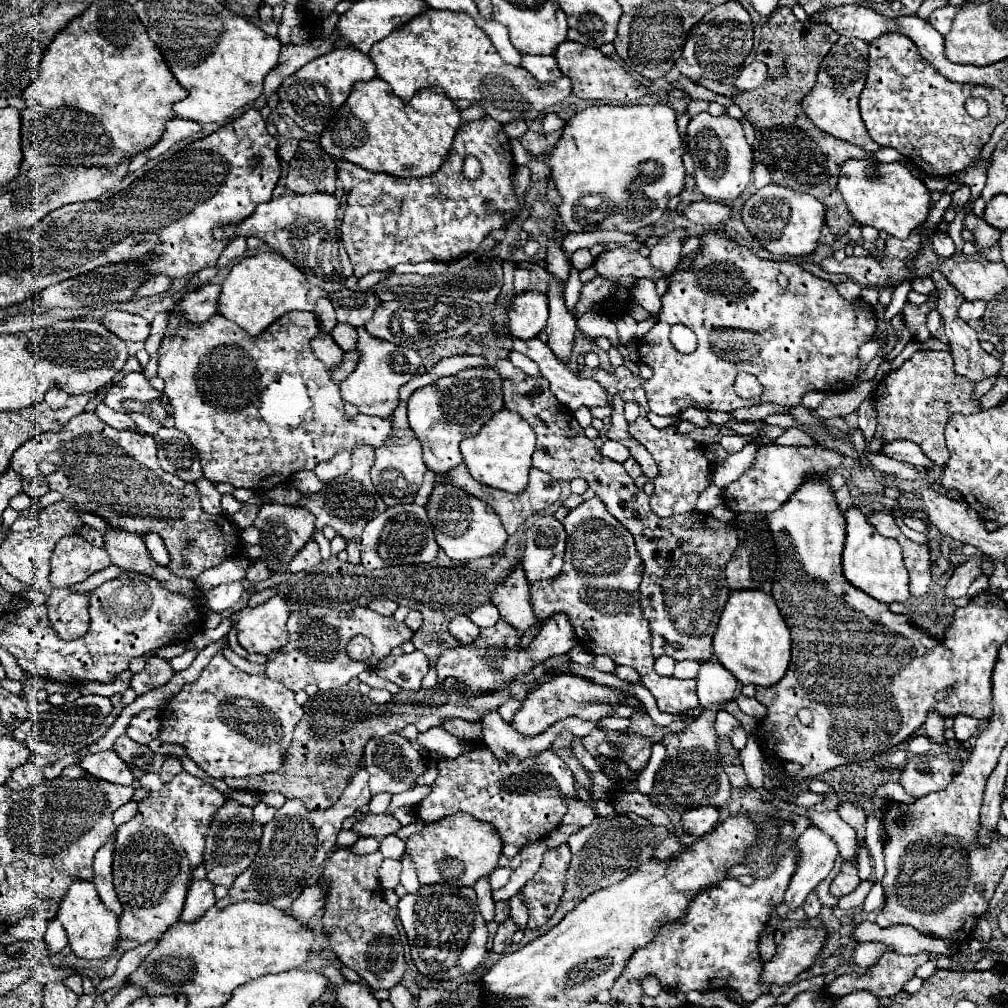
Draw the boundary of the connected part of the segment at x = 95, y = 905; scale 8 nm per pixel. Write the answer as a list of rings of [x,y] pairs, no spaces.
[[[75,881],[65,899],[61,901],[57,919],[67,931],[69,937],[69,947],[77,957],[83,959],[103,959],[109,957],[111,951],[117,947],[119,941],[119,925],[117,925],[117,915],[113,915],[103,901],[97,895],[97,889],[89,881]]]

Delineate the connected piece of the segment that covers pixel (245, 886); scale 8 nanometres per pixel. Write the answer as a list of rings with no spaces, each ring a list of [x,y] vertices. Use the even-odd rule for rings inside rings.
[[[359,769],[351,783],[345,787],[339,801],[325,811],[311,811],[299,799],[289,799],[281,809],[277,809],[275,817],[263,827],[263,837],[259,845],[259,853],[253,863],[243,871],[229,893],[215,903],[215,907],[227,907],[239,901],[259,901],[271,903],[277,909],[289,909],[291,903],[301,895],[307,877],[319,877],[323,873],[323,865],[337,843],[337,833],[341,831],[341,823],[345,817],[351,817],[361,805],[367,805],[371,799],[369,793],[369,773]]]

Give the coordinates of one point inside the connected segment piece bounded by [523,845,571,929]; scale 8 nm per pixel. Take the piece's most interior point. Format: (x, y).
(542, 893)

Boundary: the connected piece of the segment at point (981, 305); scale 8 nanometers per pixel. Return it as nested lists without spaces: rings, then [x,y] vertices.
[[[965,301],[961,307],[959,307],[959,317],[963,317],[963,321],[979,321],[985,313],[985,307],[987,303],[985,301]]]

